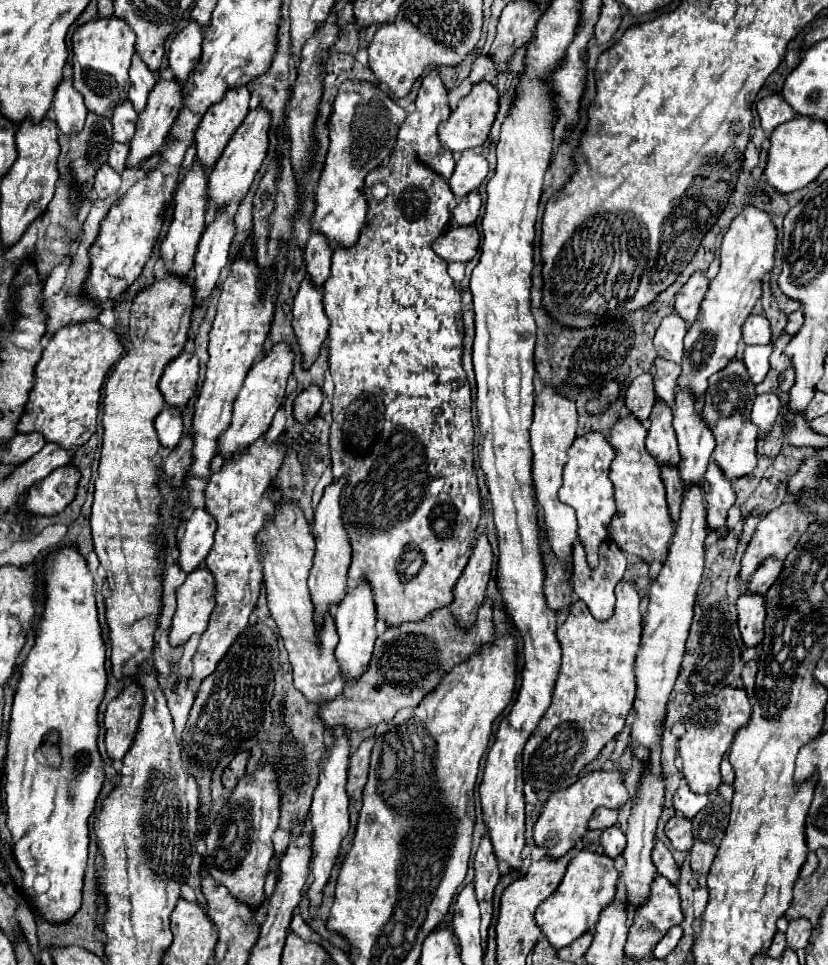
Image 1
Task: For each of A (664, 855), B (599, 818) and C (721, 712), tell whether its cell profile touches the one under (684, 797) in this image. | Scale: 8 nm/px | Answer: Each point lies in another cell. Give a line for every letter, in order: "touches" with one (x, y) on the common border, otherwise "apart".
A: apart
B: apart
C: touches (692, 790)

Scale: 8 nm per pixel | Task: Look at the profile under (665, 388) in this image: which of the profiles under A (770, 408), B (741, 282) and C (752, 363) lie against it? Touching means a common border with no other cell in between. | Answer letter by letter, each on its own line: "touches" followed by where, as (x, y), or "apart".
A: apart
B: touches (678, 376)
C: apart

